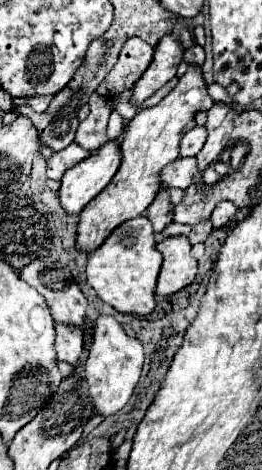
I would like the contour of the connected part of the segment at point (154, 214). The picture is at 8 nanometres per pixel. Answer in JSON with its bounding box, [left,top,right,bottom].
[145,185,175,235]

